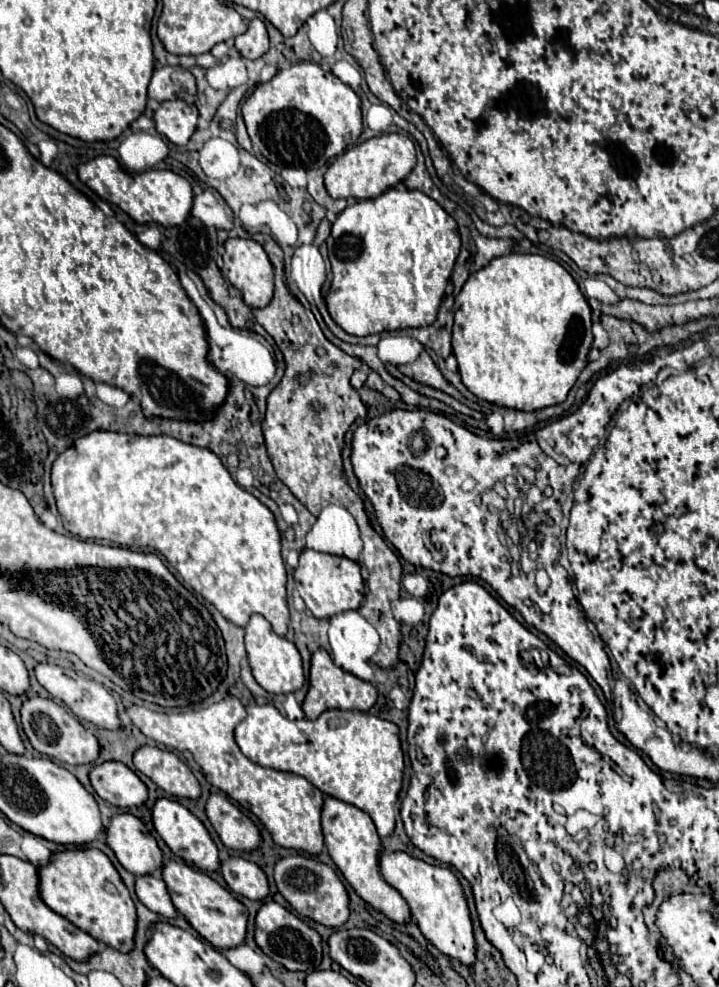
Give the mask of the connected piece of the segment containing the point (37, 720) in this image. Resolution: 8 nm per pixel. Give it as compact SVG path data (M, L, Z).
M30 697L22 703L20 715L22 715L24 733L38 753L44 753L52 759L58 759L58 761L70 763L70 765L96 761L100 747L98 747L98 741L92 735L92 731L88 731L84 725L80 725L80 721L72 713L68 713L64 707L60 707L52 699Z

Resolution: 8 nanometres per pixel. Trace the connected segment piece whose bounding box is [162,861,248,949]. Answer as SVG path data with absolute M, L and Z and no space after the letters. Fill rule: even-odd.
M168 861L162 865L162 879L168 887L176 911L188 919L188 923L200 933L200 937L204 937L216 949L236 947L244 941L248 921L246 907L240 901L236 901L228 889L218 885L206 873L178 861Z

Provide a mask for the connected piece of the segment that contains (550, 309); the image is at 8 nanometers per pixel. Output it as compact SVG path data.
M510 253L510 255L504 255L504 257L498 257L494 259L488 267L472 273L468 277L468 281L464 283L460 295L456 297L456 303L454 303L454 335L452 335L452 349L454 349L454 357L458 359L458 373L462 377L462 383L478 397L478 399L484 399L488 403L496 403L496 405L502 405L502 407L510 407L510 409L516 409L516 411L538 411L538 409L544 409L544 407L552 407L552 405L558 405L562 403L566 397L568 397L568 391L572 389L572 385L576 383L578 375L582 373L582 369L586 367L588 363L588 351L592 347L592 309L588 305L588 301L584 299L582 291L578 289L576 281L572 279L572 275L562 267L558 265L556 261L552 259L546 259L542 255L532 255L532 253Z

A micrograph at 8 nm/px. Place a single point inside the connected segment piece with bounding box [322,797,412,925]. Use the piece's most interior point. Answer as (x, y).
(351, 839)

